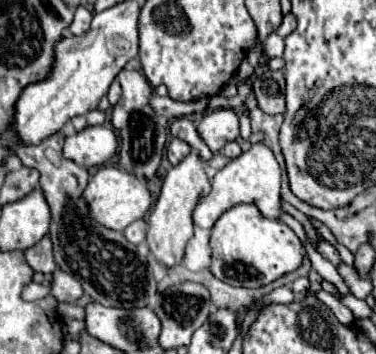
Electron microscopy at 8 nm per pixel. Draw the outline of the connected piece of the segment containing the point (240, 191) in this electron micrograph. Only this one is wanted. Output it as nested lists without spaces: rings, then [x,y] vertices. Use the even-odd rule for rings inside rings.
[[[252,143],[248,151],[244,151],[240,157],[232,159],[228,165],[224,165],[212,179],[212,191],[208,197],[204,197],[196,209],[194,209],[194,223],[204,229],[212,229],[216,219],[238,203],[254,203],[264,217],[280,219],[284,215],[282,199],[280,199],[280,167],[274,159],[274,153],[266,143]]]

